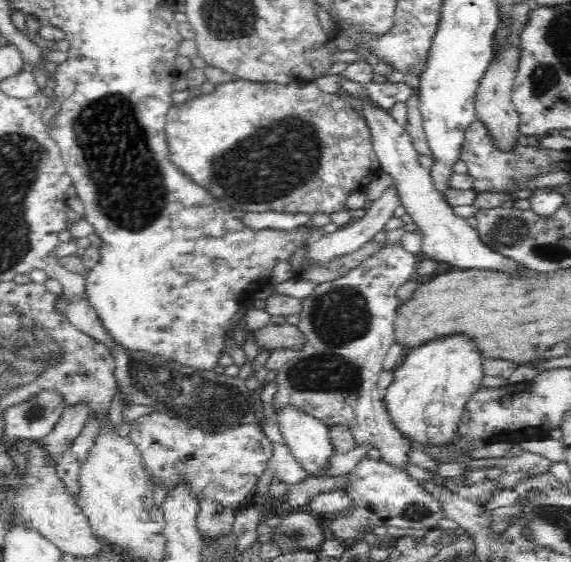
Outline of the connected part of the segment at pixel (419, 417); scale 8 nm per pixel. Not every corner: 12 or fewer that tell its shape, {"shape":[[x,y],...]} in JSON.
{"shape":[[460,335],[406,352],[382,396],[390,423],[429,449],[457,435],[481,387]]}

